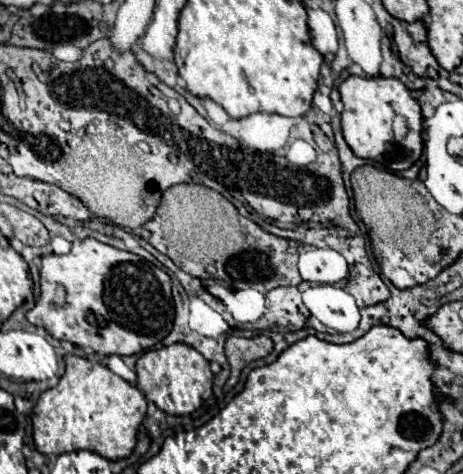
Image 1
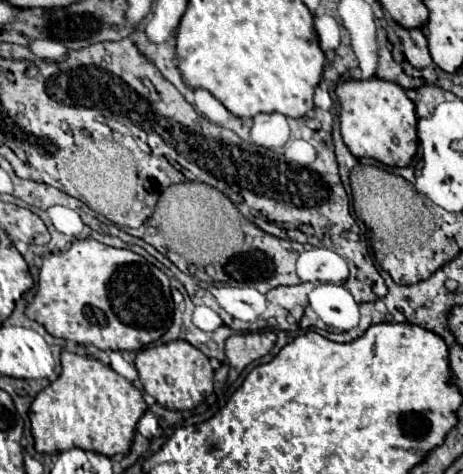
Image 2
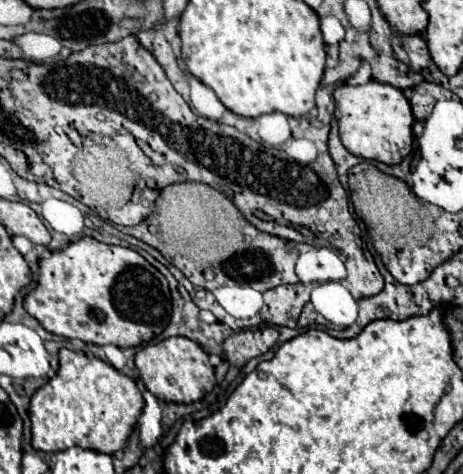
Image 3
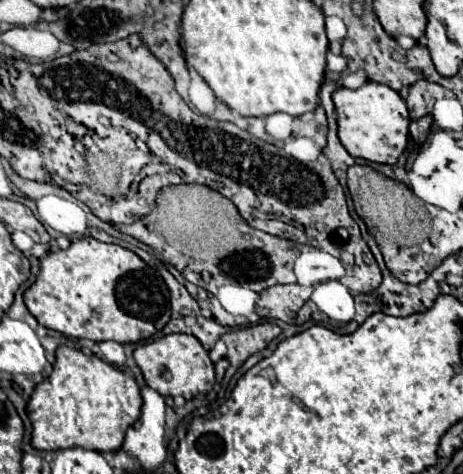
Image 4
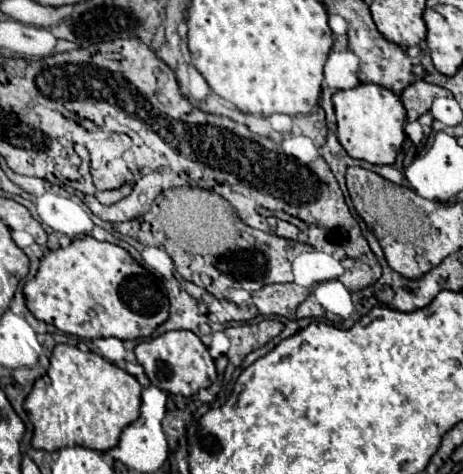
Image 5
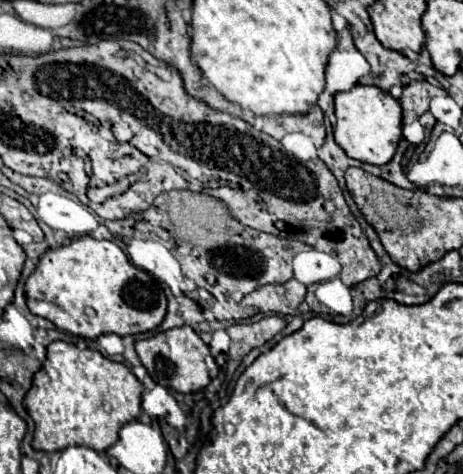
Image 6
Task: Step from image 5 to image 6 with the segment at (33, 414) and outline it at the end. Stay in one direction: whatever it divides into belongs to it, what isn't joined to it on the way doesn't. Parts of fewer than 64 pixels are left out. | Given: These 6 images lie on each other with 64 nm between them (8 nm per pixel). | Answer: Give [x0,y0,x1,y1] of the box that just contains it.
[24,340,144,452]

